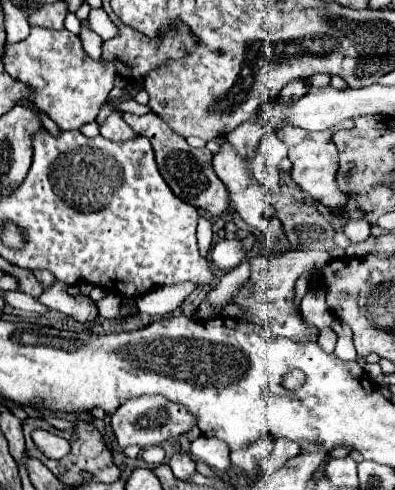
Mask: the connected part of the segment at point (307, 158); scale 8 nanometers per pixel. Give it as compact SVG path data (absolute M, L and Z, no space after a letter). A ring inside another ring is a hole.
M281 128L281 132L277 132L277 138L289 148L289 160L293 162L291 176L299 184L299 188L311 200L315 200L331 210L339 210L347 202L347 198L337 188L337 182L335 182L335 172L339 168L339 156L337 156L337 146L331 136L333 136L333 130L309 132L303 128Z

